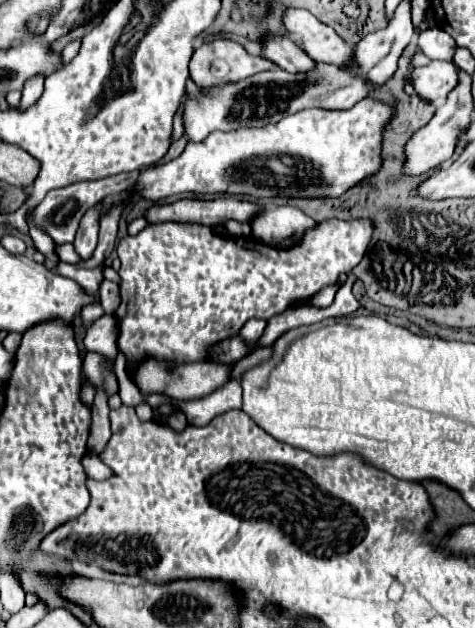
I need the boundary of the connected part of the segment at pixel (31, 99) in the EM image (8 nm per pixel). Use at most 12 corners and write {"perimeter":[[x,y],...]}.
{"perimeter":[[43,77],[27,81],[19,109],[29,109],[43,93]]}

